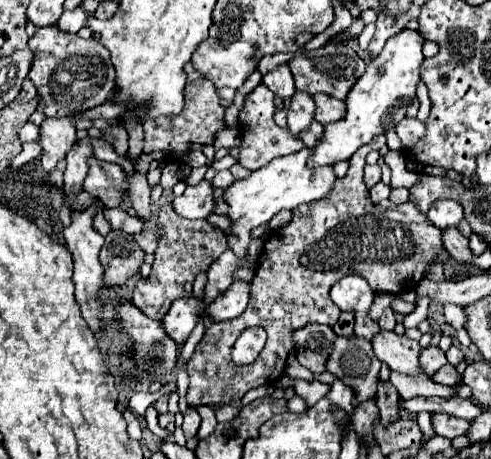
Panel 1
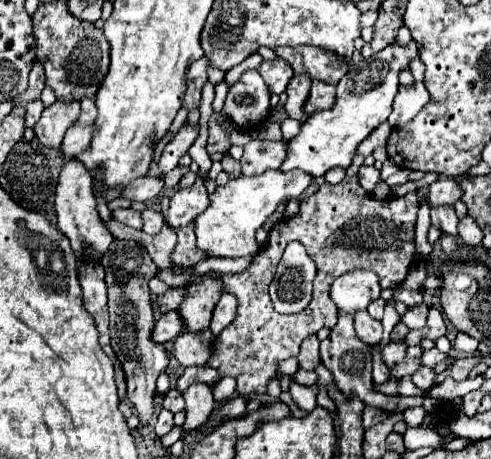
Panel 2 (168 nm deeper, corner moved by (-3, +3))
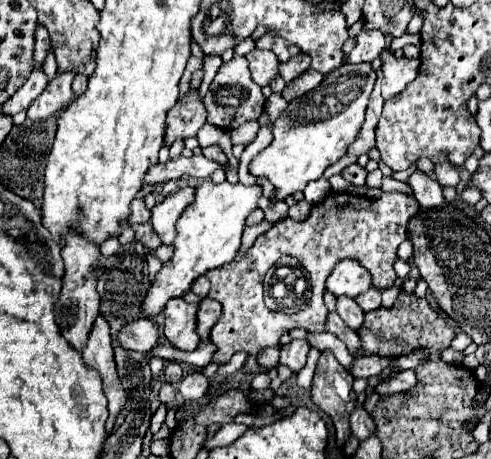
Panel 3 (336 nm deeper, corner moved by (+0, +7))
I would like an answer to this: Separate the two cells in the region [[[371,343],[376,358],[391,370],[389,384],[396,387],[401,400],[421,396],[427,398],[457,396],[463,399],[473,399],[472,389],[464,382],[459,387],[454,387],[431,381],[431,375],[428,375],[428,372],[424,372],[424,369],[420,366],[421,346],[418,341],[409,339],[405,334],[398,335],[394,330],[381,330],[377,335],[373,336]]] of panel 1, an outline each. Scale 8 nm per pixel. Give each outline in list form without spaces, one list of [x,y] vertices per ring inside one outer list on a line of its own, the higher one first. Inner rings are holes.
[[[381,330],[373,336],[371,343],[376,358],[391,371],[409,376],[425,376],[431,380],[431,375],[420,366],[421,346],[418,341],[409,339],[405,334],[398,335],[394,330]]]
[[[391,371],[389,384],[396,387],[401,400],[413,397],[449,398],[452,396],[473,399],[472,389],[464,382],[459,387],[448,386],[431,381],[425,376],[409,376]]]

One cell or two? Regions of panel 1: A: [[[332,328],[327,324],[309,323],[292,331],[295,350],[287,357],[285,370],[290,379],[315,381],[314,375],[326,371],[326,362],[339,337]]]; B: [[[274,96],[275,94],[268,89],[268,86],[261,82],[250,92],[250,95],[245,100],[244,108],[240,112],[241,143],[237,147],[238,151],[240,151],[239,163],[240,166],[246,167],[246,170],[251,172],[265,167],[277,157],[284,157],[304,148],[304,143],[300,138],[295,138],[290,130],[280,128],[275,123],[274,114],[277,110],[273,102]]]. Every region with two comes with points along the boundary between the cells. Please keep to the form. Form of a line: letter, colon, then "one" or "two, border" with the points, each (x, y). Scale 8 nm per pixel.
A: two, border (294, 353), (297, 360), (314, 374)
B: one

